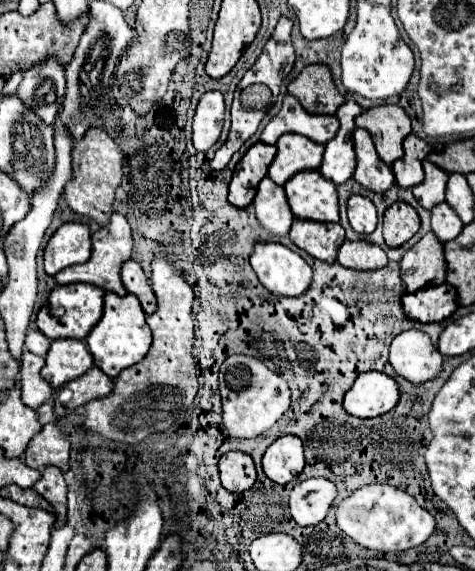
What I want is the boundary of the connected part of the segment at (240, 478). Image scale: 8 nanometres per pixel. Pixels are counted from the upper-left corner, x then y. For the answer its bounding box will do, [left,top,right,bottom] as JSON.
[219,451,257,493]

